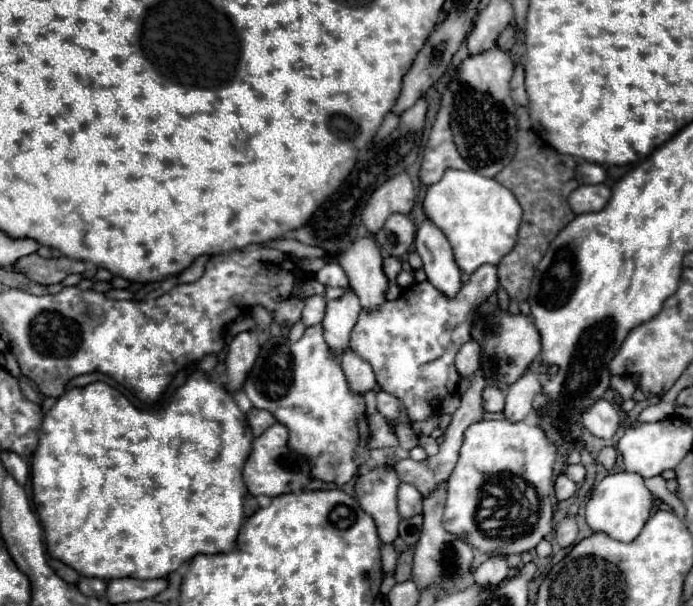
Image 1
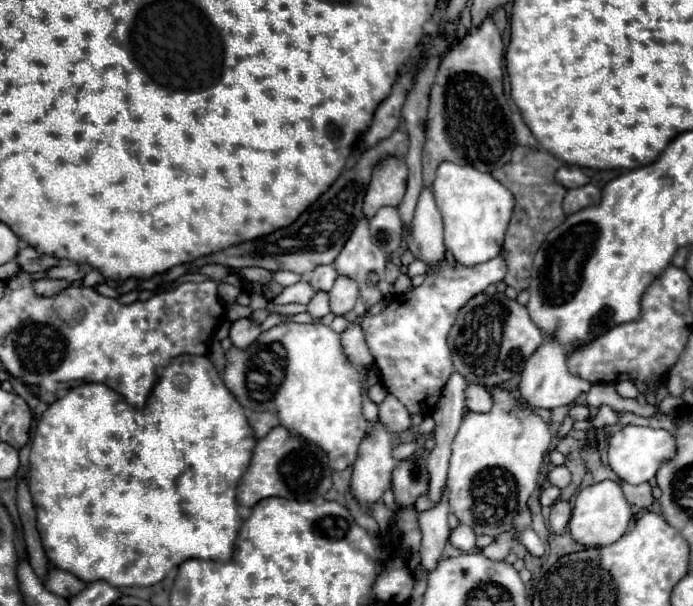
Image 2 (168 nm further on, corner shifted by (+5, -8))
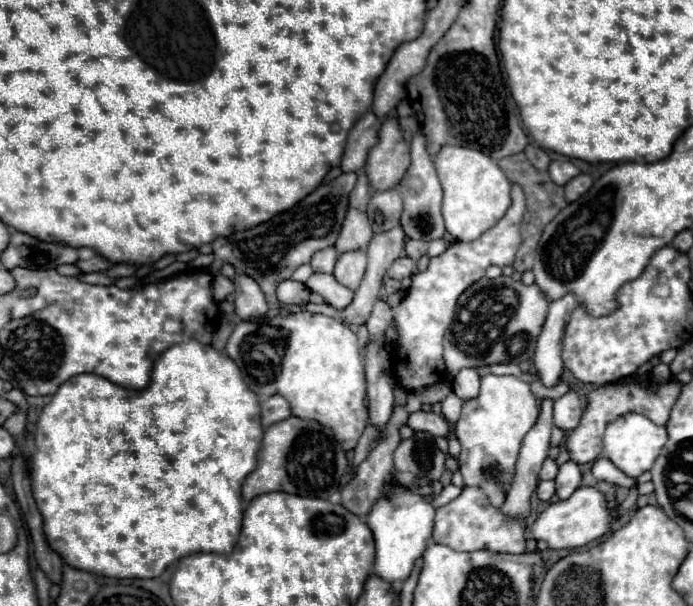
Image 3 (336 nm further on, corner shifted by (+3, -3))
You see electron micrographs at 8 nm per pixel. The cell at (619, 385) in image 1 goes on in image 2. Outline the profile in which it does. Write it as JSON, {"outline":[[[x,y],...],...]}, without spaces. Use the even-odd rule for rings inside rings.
{"outline":[[[546,338],[546,342],[524,364],[524,370],[520,374],[520,384],[518,384],[518,400],[520,400],[520,404],[526,404],[530,408],[554,410],[558,406],[572,404],[582,392],[588,392],[590,386],[592,386],[590,382],[586,382],[578,376],[572,376],[572,372],[568,370],[568,364],[566,364],[564,348],[556,340]]]}

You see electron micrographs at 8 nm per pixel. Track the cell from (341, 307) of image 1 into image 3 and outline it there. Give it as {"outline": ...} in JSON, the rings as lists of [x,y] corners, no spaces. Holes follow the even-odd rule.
{"outline":[[[346,251],[336,261],[334,277],[342,285],[350,289],[358,289],[364,271],[366,271],[366,251]]]}

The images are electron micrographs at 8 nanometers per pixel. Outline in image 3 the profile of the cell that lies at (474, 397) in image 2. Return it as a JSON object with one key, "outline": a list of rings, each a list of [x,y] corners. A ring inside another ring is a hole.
{"outline":[[[462,369],[452,381],[452,389],[464,401],[474,399],[480,391],[480,375],[474,369]]]}

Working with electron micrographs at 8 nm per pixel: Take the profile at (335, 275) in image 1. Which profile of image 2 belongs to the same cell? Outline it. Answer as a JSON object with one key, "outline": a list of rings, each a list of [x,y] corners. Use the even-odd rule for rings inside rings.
{"outline":[[[320,266],[320,268],[316,268],[316,270],[308,276],[308,282],[312,284],[314,290],[330,292],[332,284],[336,282],[336,276],[338,276],[338,272],[334,270],[334,266]]]}

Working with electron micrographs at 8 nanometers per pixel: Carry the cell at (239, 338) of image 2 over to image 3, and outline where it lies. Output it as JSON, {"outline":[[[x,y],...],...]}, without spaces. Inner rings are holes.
{"outline":[[[248,275],[234,277],[234,305],[240,319],[258,319],[268,313],[268,303],[262,289]]]}

